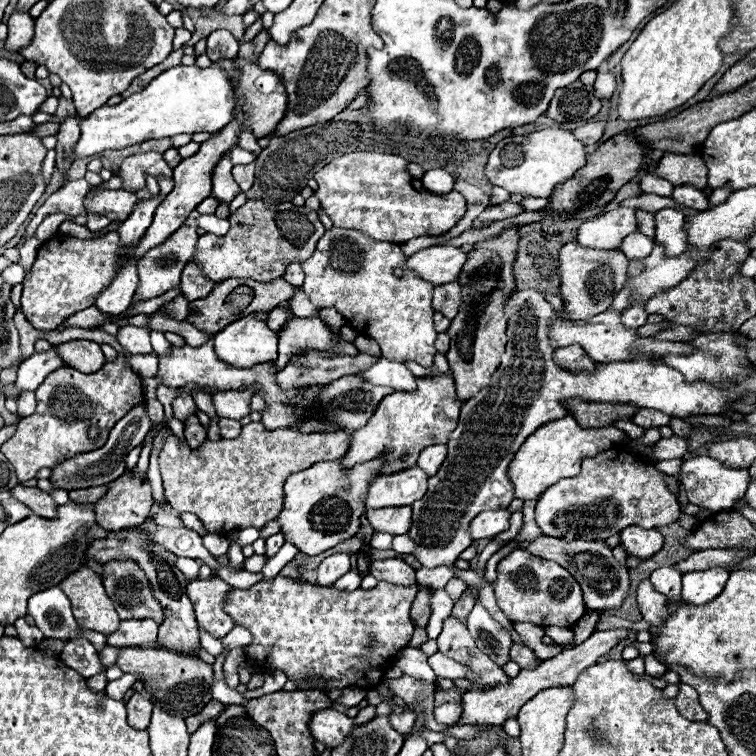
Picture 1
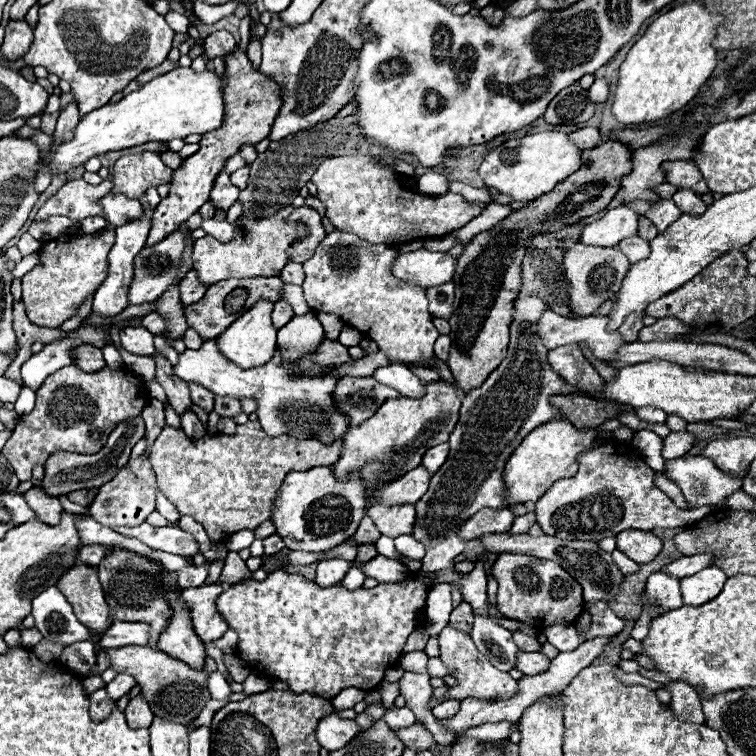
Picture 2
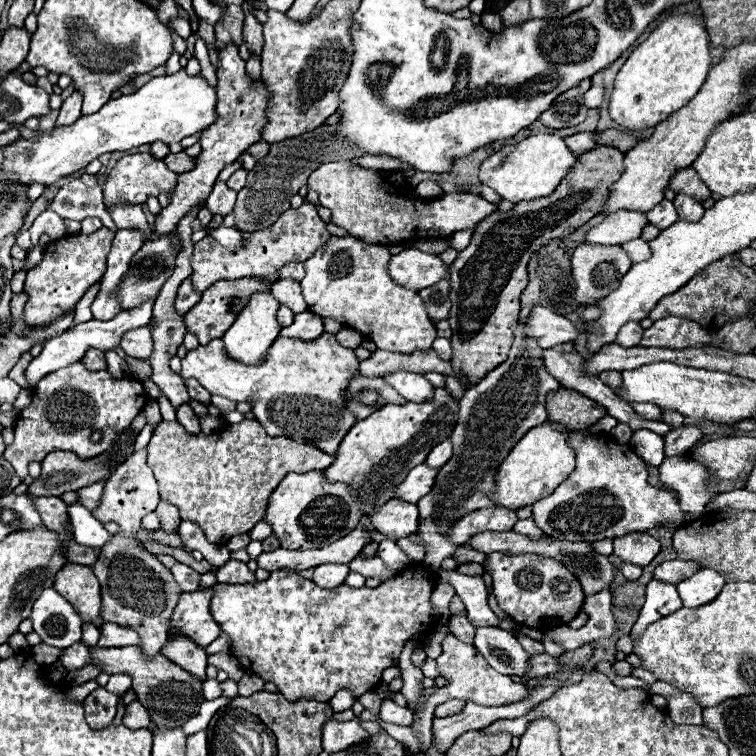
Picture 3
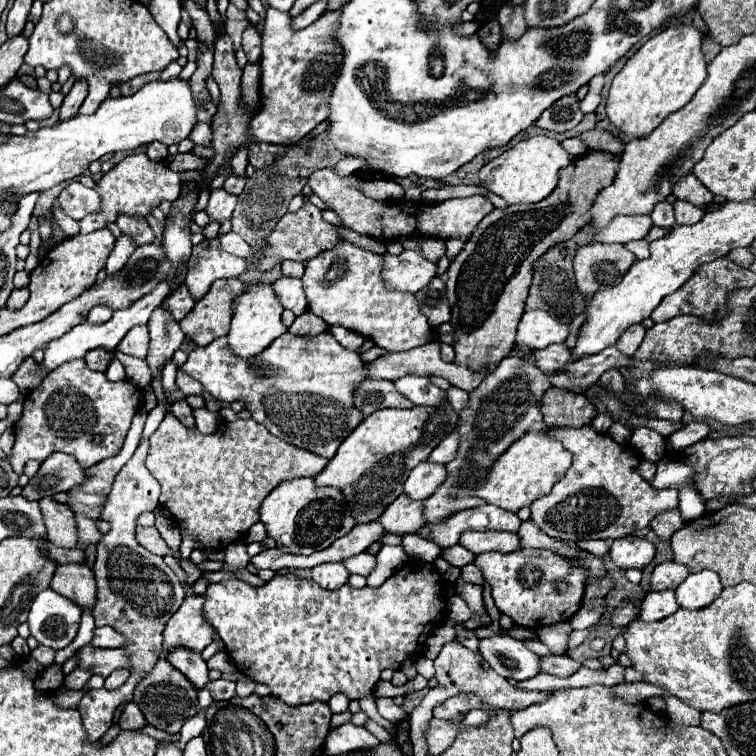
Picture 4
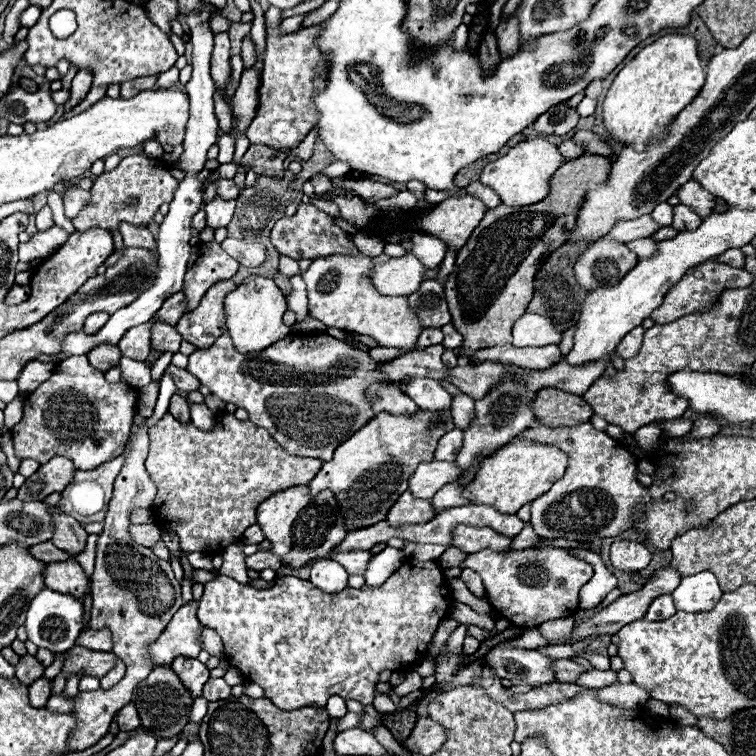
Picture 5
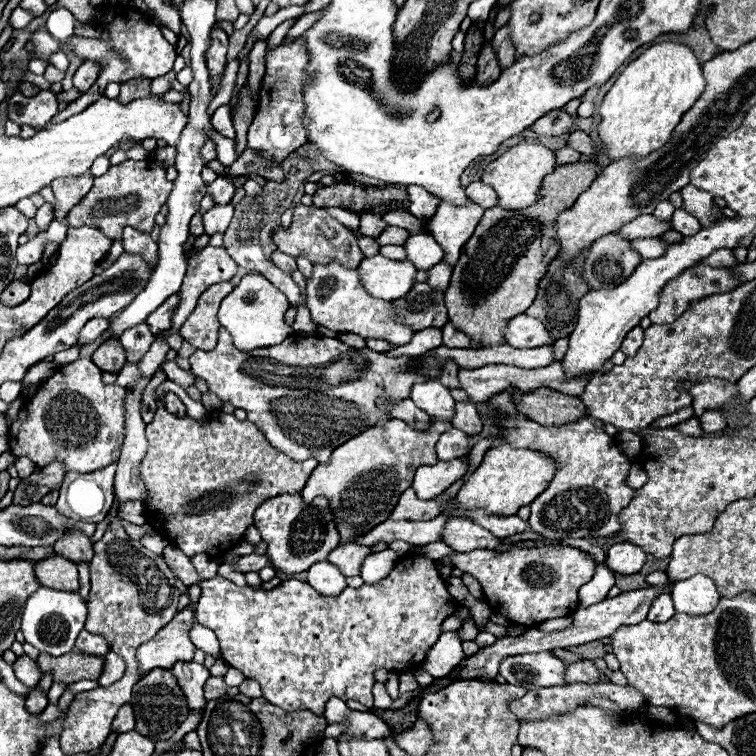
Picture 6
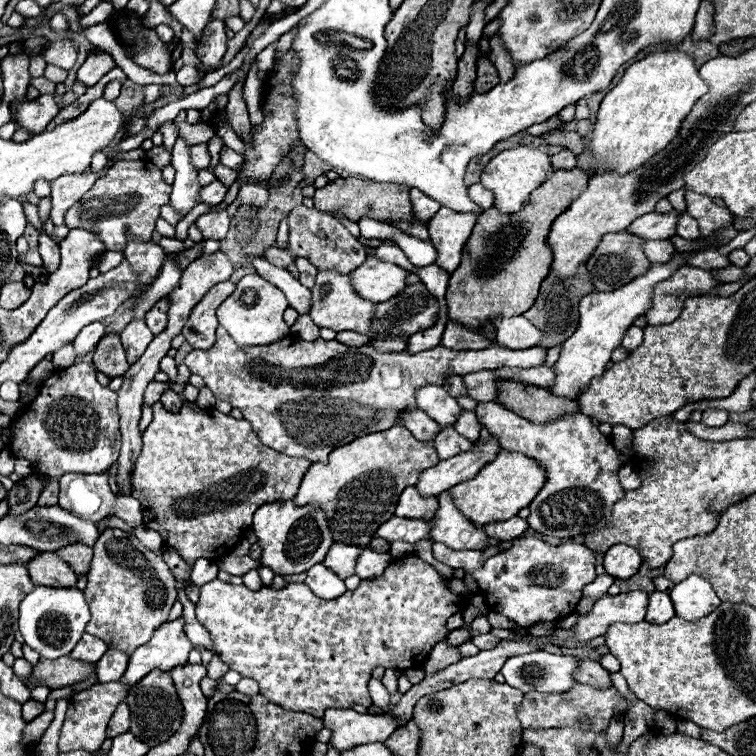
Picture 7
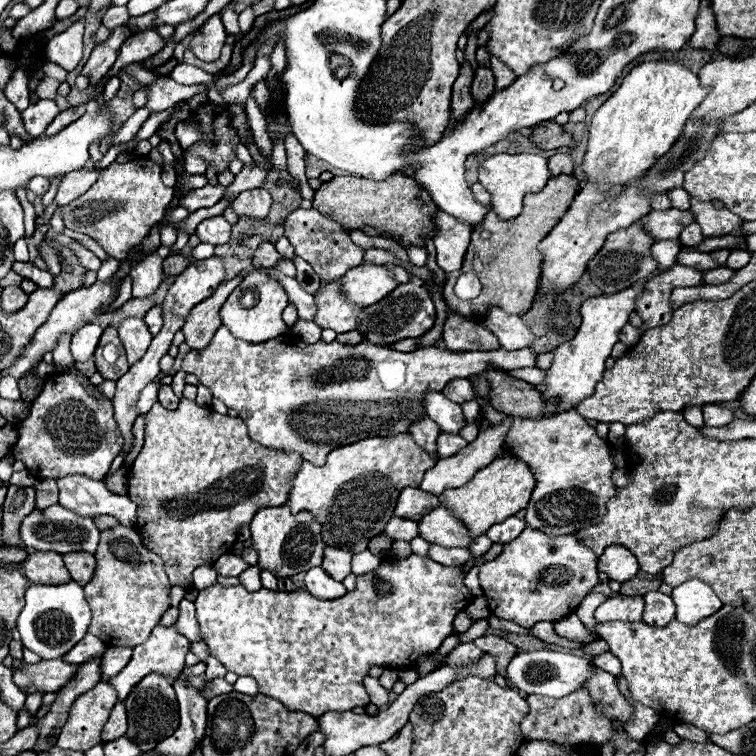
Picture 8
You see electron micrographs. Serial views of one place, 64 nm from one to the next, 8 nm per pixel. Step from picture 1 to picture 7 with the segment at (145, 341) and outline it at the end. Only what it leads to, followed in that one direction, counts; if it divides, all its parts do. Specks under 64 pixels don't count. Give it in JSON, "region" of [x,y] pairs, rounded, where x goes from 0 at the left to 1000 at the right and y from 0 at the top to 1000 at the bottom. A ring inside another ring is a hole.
{"region":[[[175,423],[175,426],[167,429],[167,434],[161,437],[159,447],[161,447],[161,455],[167,460],[172,481],[177,481],[190,468],[190,463],[201,452],[201,444],[204,442],[196,437],[190,423]]]}

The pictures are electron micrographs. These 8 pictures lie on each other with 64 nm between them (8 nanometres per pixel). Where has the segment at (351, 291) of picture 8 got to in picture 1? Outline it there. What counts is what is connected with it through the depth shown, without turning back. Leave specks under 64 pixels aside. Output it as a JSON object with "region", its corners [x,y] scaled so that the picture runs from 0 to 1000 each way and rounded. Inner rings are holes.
{"region":[[[569,325],[545,339],[540,339],[534,354],[545,357],[553,368],[582,378],[601,373],[606,368],[608,354],[614,352],[616,333],[601,325]]]}

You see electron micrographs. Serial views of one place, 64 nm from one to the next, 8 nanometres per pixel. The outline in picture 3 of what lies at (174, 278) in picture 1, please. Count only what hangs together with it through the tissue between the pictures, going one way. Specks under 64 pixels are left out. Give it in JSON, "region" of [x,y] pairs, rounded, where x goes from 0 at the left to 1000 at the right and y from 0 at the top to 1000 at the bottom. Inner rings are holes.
{"region":[[[214,312],[190,325],[177,336],[172,357],[156,376],[153,397],[161,407],[177,407],[185,397],[204,394],[214,376],[228,362],[233,333],[225,312]]]}

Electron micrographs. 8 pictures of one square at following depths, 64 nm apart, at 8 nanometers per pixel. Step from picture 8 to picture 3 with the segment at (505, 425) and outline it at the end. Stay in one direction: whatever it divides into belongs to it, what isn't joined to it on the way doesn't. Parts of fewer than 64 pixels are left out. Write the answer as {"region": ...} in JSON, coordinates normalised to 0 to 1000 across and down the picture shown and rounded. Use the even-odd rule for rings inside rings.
{"region":[[[563,614],[545,619],[537,635],[524,646],[524,656],[529,656],[529,661],[556,661],[571,648],[579,624],[582,619],[569,619]]]}

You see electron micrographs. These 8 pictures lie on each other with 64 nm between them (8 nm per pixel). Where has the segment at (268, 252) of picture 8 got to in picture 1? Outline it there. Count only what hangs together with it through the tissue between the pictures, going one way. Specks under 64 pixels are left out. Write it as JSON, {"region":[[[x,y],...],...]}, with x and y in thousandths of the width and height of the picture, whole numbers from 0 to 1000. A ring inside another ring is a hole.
{"region":[[[381,349],[381,354],[378,354],[378,360],[376,360],[376,365],[373,365],[381,376],[386,376],[386,378],[397,378],[399,373],[402,373],[402,360],[399,360],[399,352],[397,349]]]}

